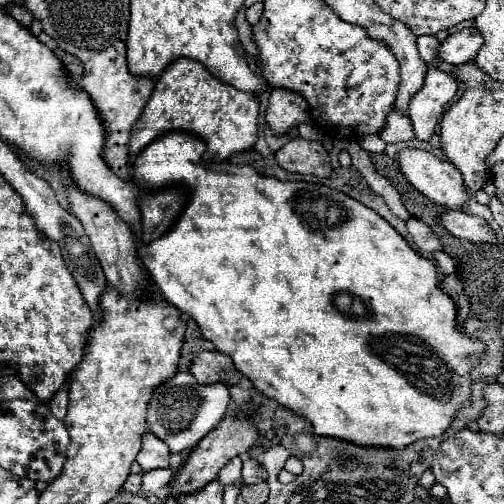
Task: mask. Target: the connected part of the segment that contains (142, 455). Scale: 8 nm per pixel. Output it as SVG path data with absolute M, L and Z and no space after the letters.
M150 432L142 436L142 448L136 456L136 462L142 466L142 470L168 468L168 456L170 456L170 450L168 446L164 446L160 438L156 438Z

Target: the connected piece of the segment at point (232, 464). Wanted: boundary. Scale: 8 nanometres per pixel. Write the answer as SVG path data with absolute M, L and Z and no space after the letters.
M236 456L220 470L218 480L222 482L222 484L232 484L232 482L240 482L240 484L242 484L240 470L242 470L242 460Z

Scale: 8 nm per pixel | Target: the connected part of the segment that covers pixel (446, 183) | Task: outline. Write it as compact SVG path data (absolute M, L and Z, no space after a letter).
M402 148L398 152L398 164L400 164L400 170L402 174L408 178L408 182L418 190L422 192L424 196L428 196L430 200L436 200L438 204L446 206L446 208L452 208L452 210L458 210L466 204L468 200L468 192L466 192L466 186L462 182L462 174L460 170L444 160L444 158L438 158L434 156L432 152L428 150L420 150L420 148Z

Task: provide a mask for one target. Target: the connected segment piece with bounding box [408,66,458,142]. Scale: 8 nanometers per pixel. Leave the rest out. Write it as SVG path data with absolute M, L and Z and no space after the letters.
M434 66L428 68L422 88L408 102L408 116L418 140L430 140L444 106L456 96L456 92L458 82L452 74L446 74Z

